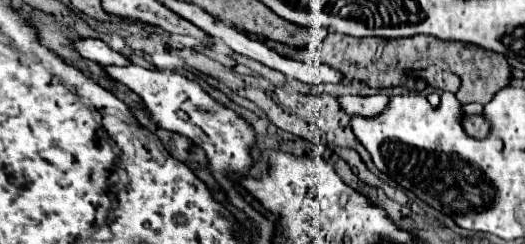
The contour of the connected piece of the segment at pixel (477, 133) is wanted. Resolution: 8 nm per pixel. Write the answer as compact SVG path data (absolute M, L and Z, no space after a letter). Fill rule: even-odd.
M469 115L465 119L465 129L471 133L471 137L485 137L487 135L487 125L483 125L483 119L477 115Z

